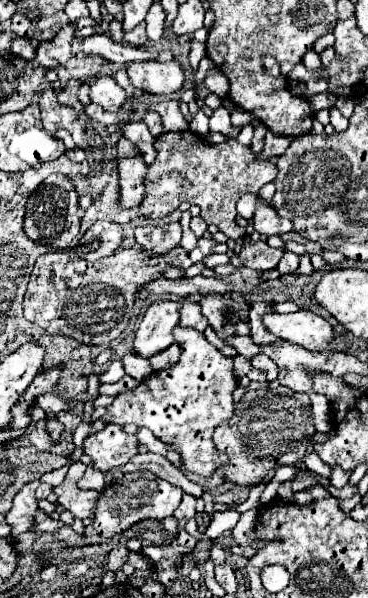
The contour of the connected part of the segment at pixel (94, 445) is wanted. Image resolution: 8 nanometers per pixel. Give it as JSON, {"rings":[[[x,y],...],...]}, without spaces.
{"rings":[[[105,426],[105,440],[85,440],[85,454],[93,458],[93,468],[107,472],[117,466],[125,466],[135,454],[139,454],[139,440],[135,434],[123,432],[119,426]]]}

